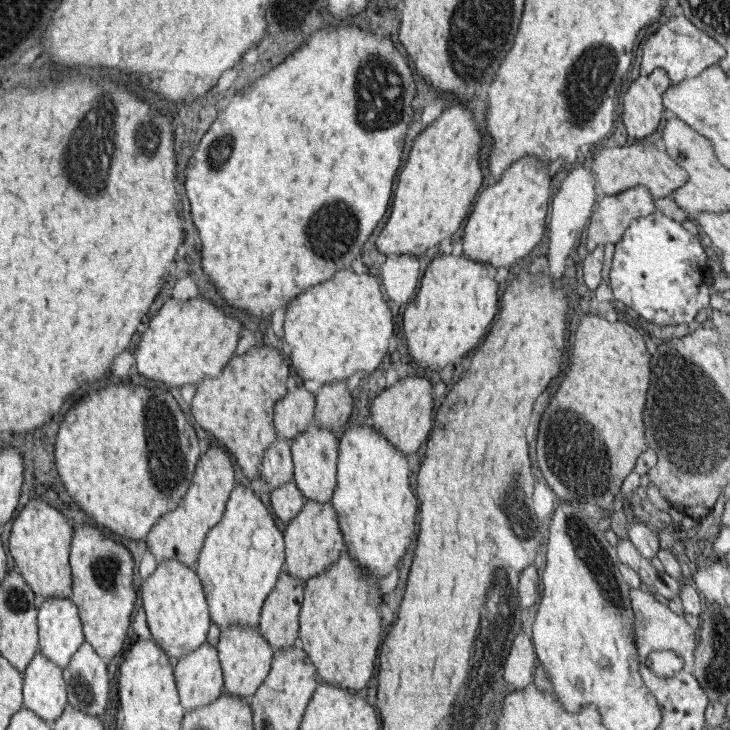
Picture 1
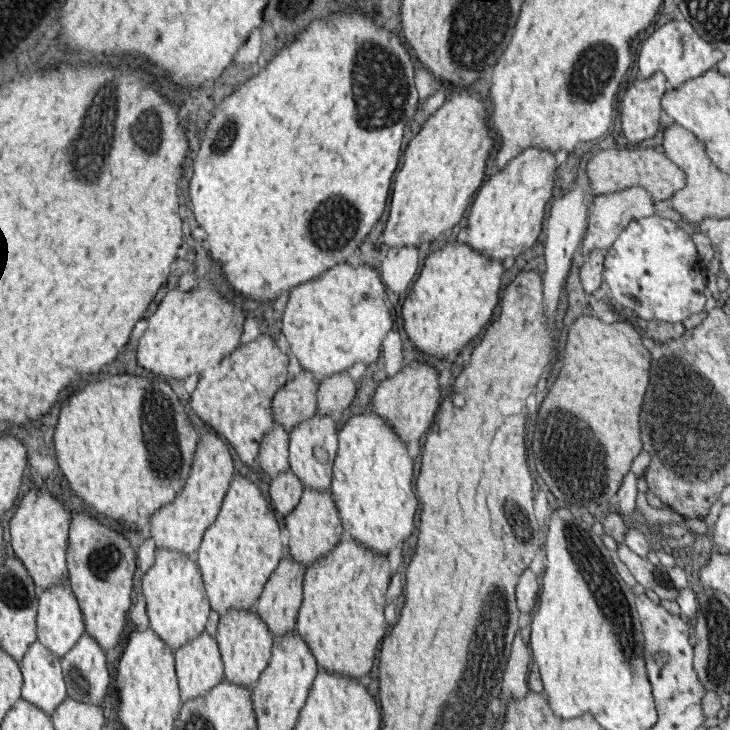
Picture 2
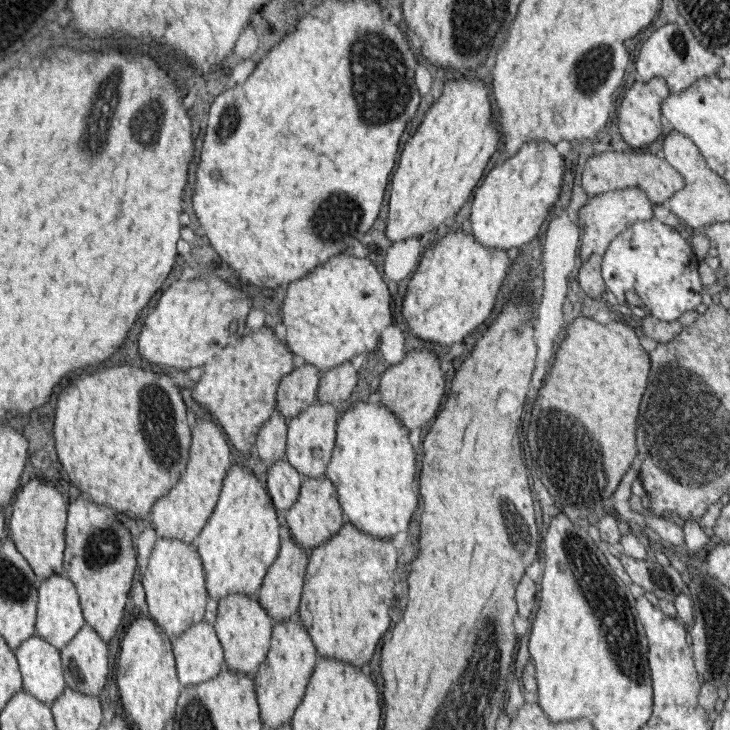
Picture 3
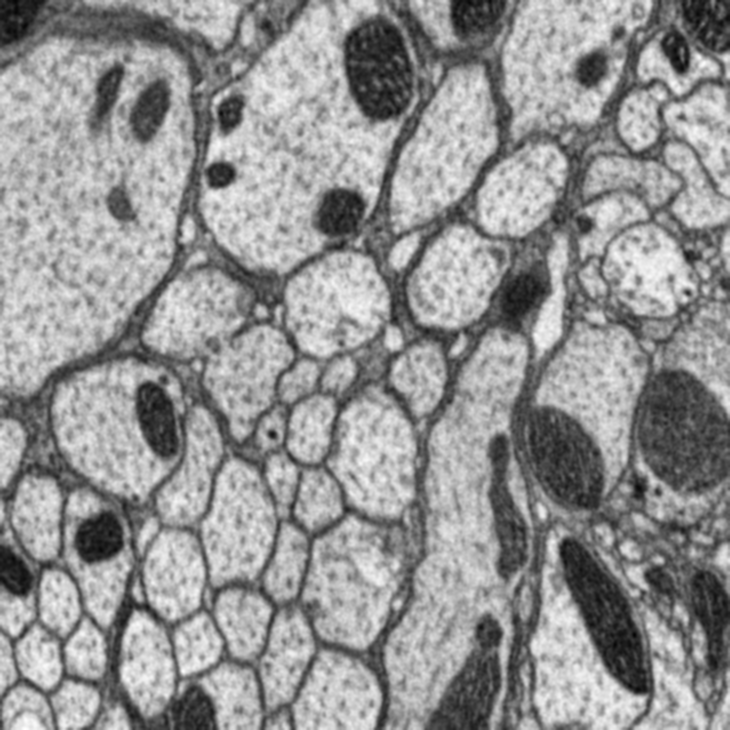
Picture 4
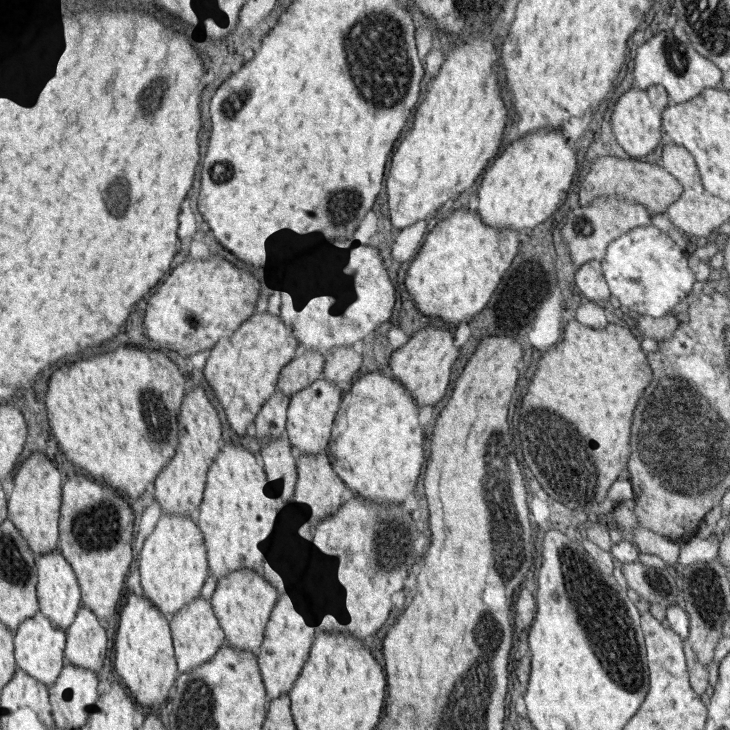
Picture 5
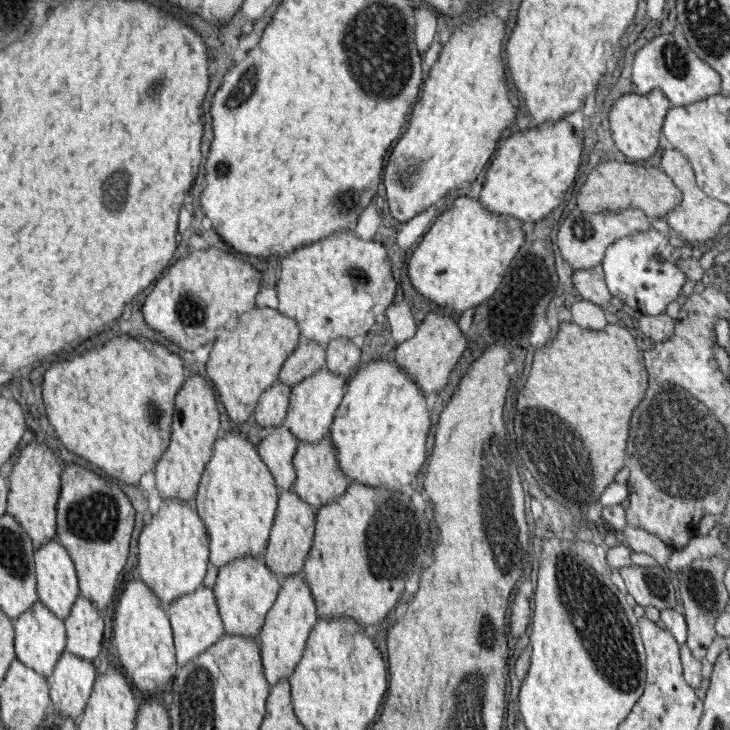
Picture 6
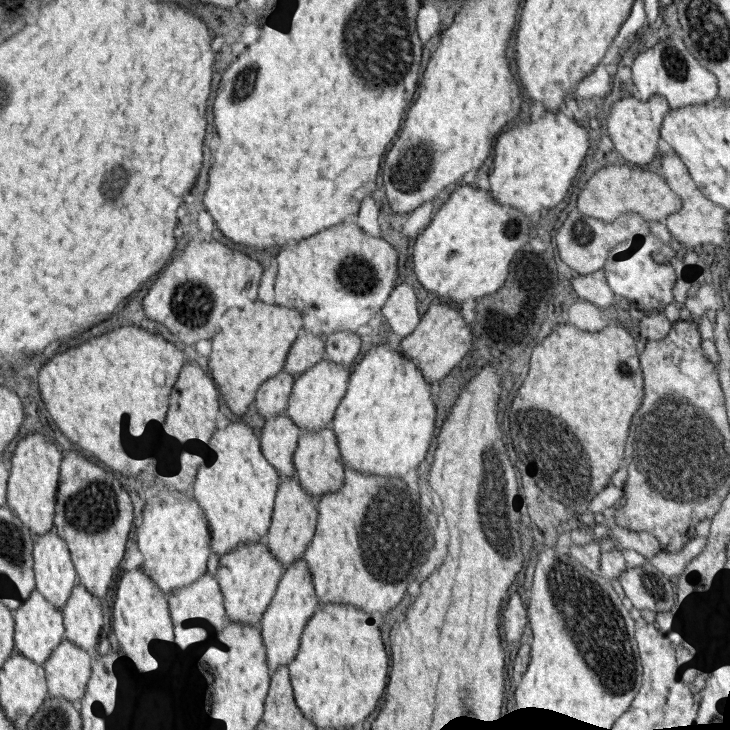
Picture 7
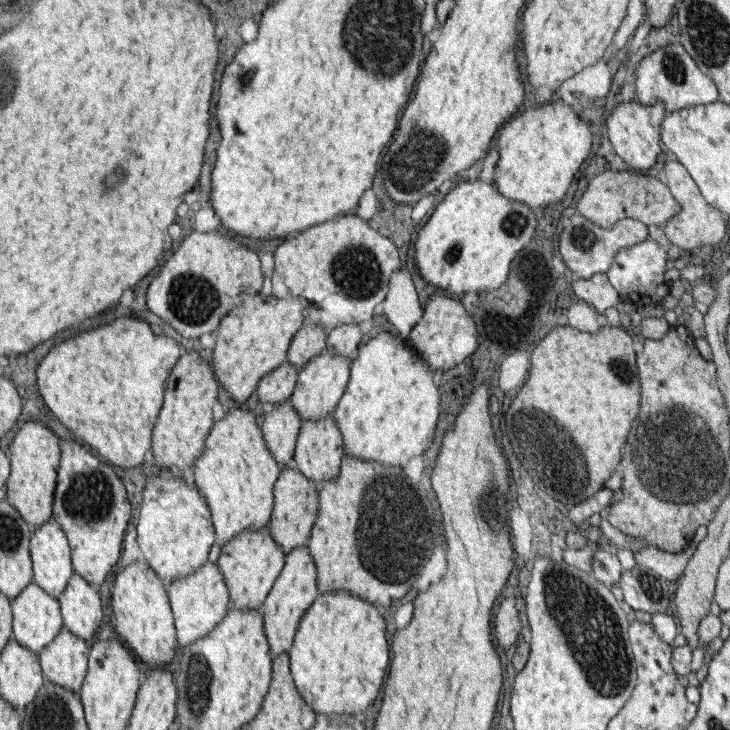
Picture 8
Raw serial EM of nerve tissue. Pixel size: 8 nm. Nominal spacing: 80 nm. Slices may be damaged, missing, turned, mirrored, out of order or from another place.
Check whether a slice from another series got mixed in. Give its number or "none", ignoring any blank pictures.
none

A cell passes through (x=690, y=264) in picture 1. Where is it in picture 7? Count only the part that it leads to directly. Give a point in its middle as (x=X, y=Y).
(x=631, y=273)

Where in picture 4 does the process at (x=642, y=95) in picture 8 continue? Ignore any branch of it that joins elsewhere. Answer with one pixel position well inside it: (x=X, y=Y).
(x=671, y=57)

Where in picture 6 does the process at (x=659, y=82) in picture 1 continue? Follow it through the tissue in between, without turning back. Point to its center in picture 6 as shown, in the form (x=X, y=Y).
(x=636, y=121)

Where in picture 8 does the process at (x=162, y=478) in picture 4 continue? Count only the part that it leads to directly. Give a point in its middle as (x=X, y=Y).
(x=107, y=386)

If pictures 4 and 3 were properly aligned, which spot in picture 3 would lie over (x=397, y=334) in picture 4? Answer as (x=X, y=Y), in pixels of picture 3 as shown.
(x=397, y=334)

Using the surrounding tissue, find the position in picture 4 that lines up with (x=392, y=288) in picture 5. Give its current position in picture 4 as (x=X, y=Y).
(x=392, y=288)

